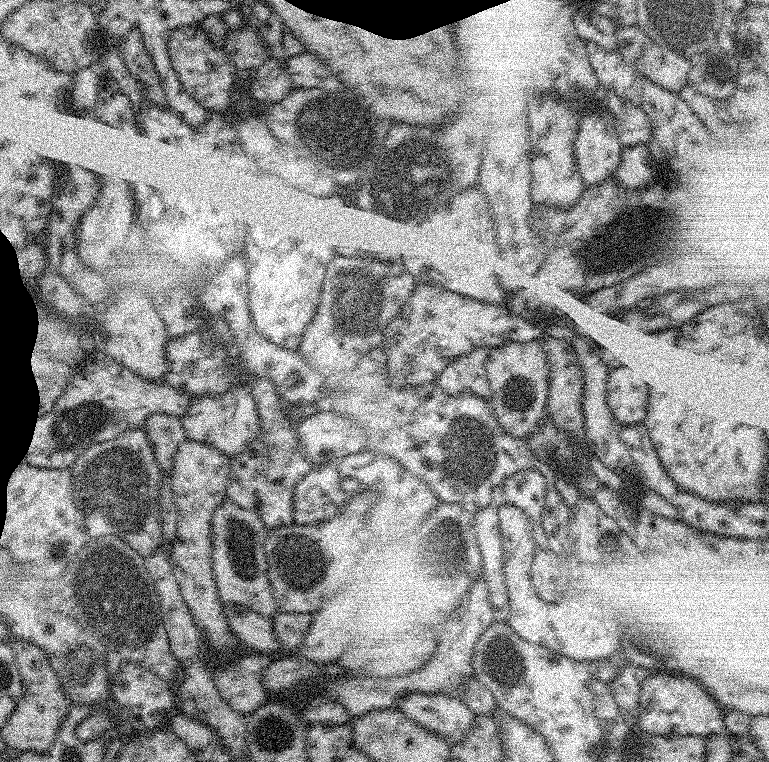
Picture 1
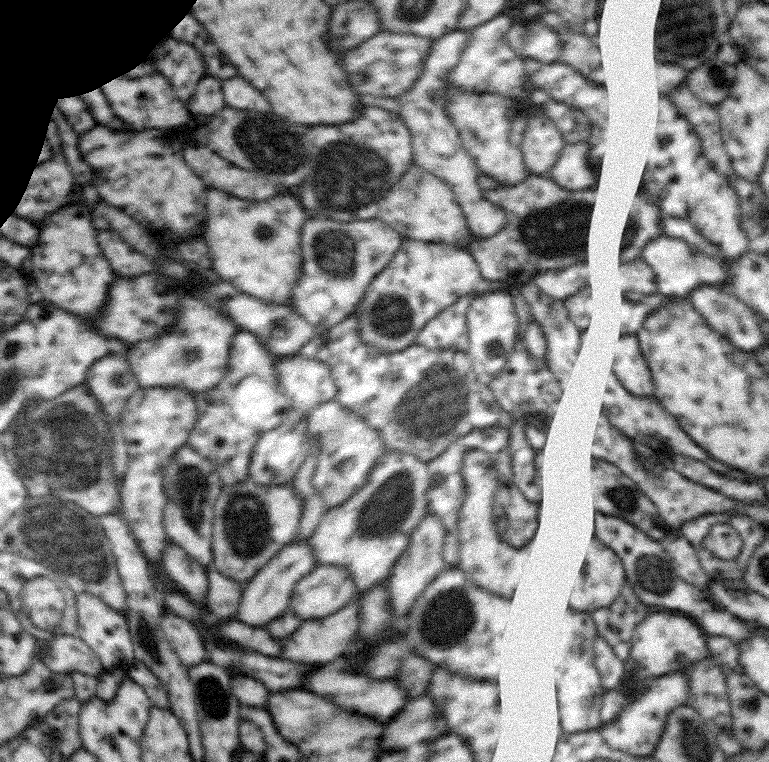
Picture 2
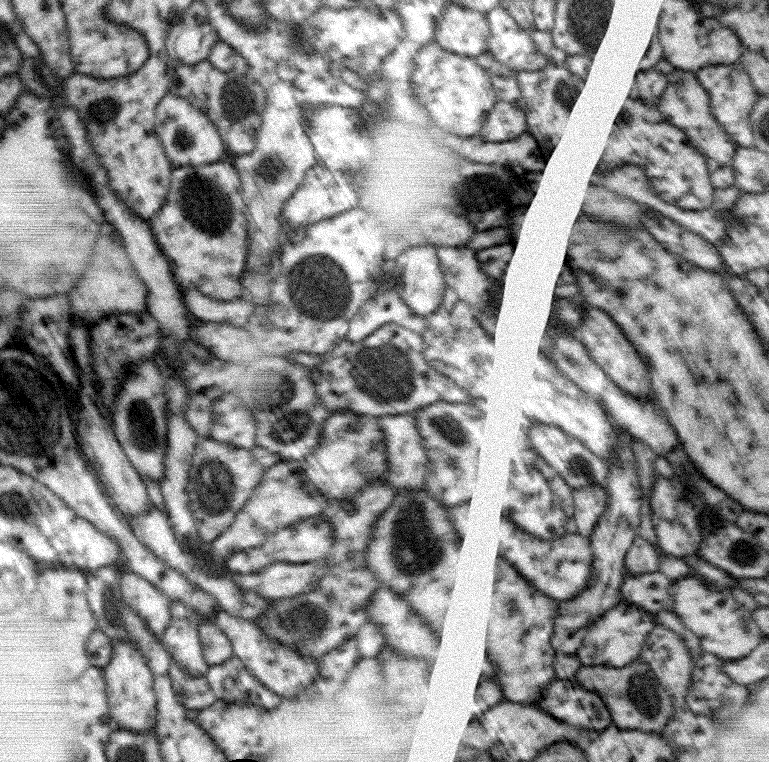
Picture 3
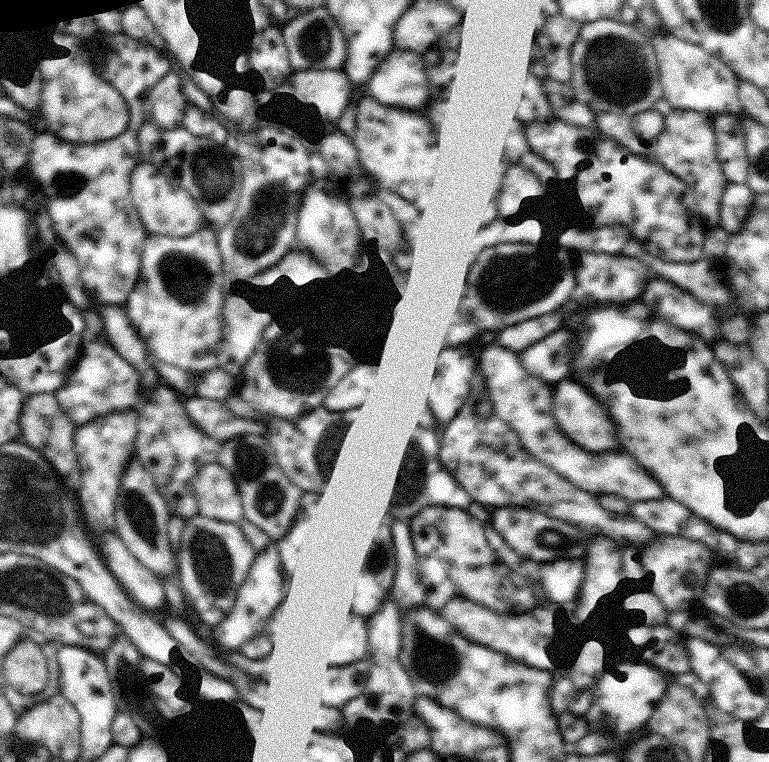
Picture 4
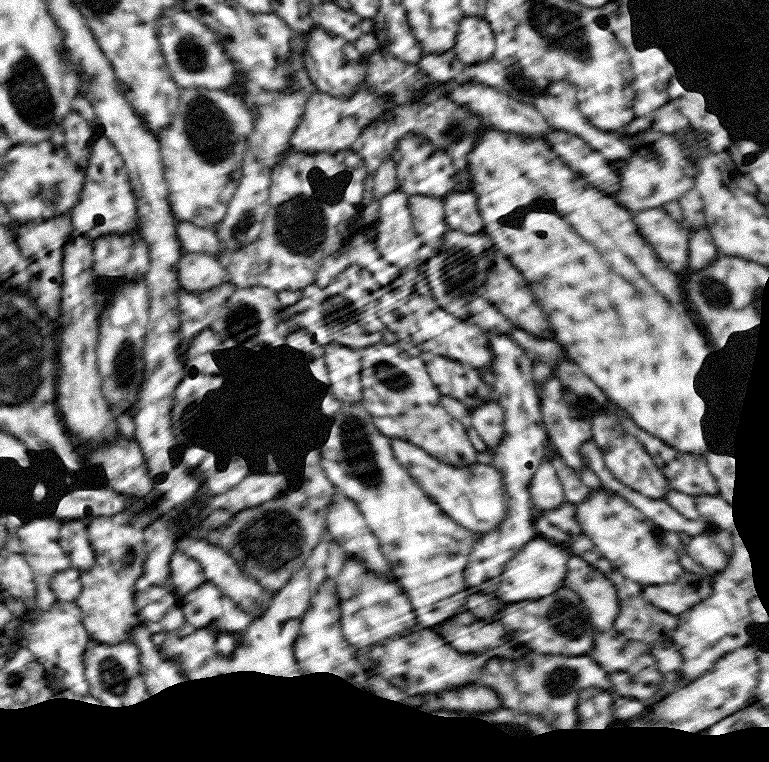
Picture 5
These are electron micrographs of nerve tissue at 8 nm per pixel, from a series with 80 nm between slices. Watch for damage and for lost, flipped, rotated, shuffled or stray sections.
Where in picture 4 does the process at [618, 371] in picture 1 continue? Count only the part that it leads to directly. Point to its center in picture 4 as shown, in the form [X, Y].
[584, 422]

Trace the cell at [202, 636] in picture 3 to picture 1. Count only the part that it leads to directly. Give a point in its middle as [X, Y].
[323, 712]

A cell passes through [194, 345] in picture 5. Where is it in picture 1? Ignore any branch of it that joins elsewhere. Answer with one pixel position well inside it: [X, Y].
[318, 497]

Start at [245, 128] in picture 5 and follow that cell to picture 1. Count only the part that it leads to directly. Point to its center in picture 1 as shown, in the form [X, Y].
[287, 276]

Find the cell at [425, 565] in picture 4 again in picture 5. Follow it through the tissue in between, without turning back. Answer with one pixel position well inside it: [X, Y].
[402, 399]

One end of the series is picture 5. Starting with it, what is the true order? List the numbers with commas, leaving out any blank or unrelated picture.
5, 3, 4, 2, 1

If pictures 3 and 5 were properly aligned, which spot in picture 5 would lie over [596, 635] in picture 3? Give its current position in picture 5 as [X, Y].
[515, 567]

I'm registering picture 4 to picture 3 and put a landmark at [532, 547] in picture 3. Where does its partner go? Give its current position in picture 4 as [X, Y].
[506, 627]

